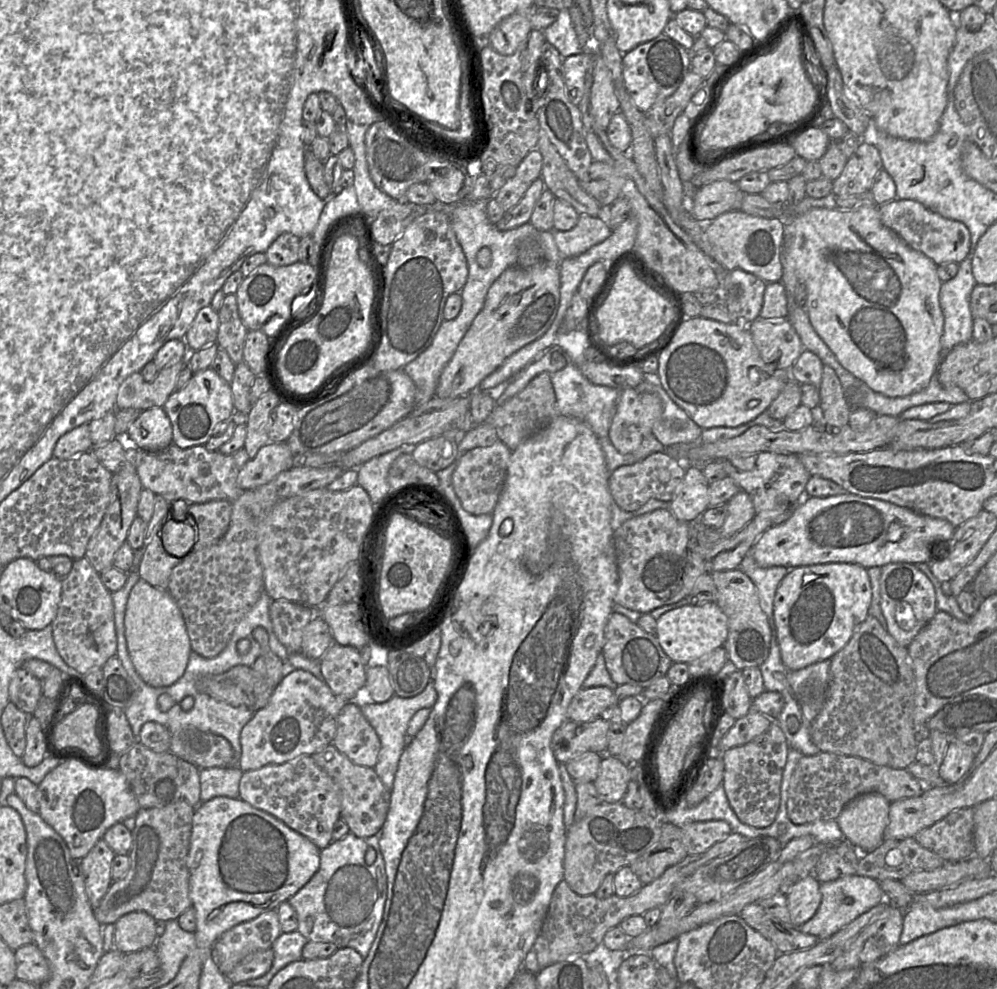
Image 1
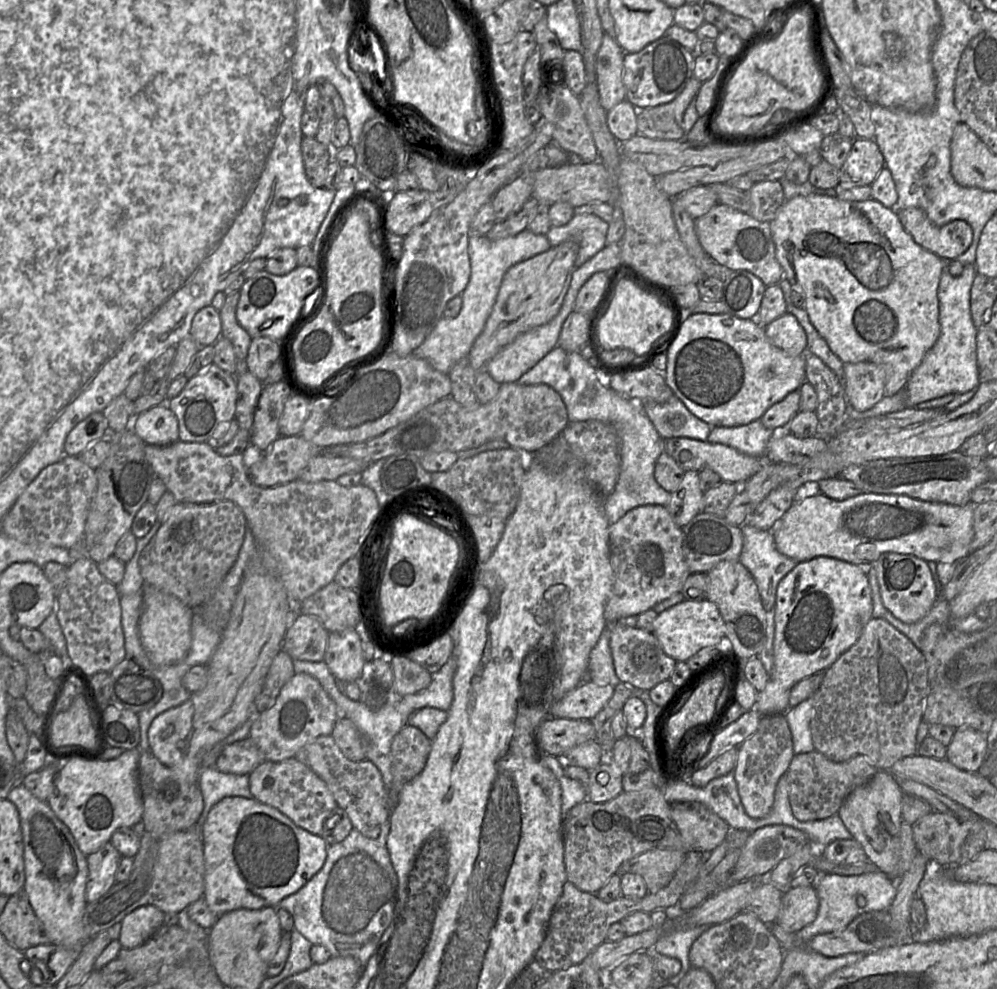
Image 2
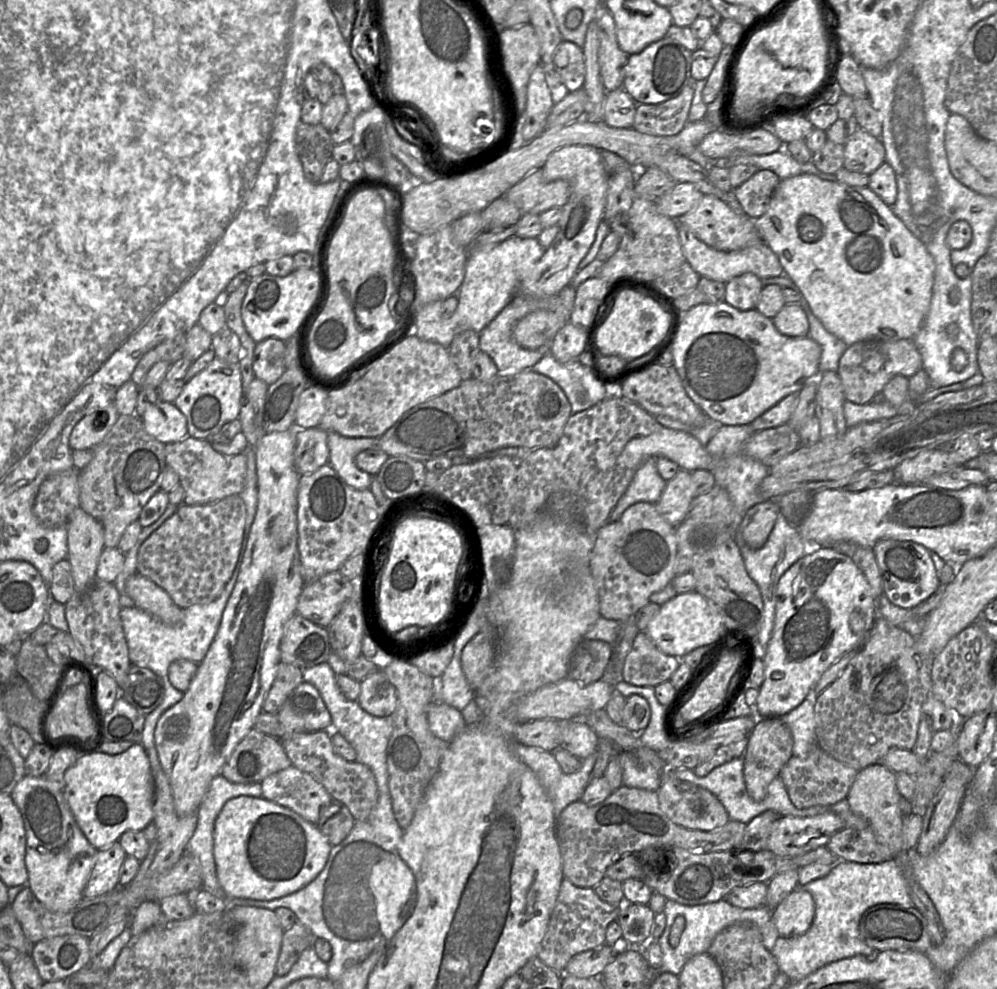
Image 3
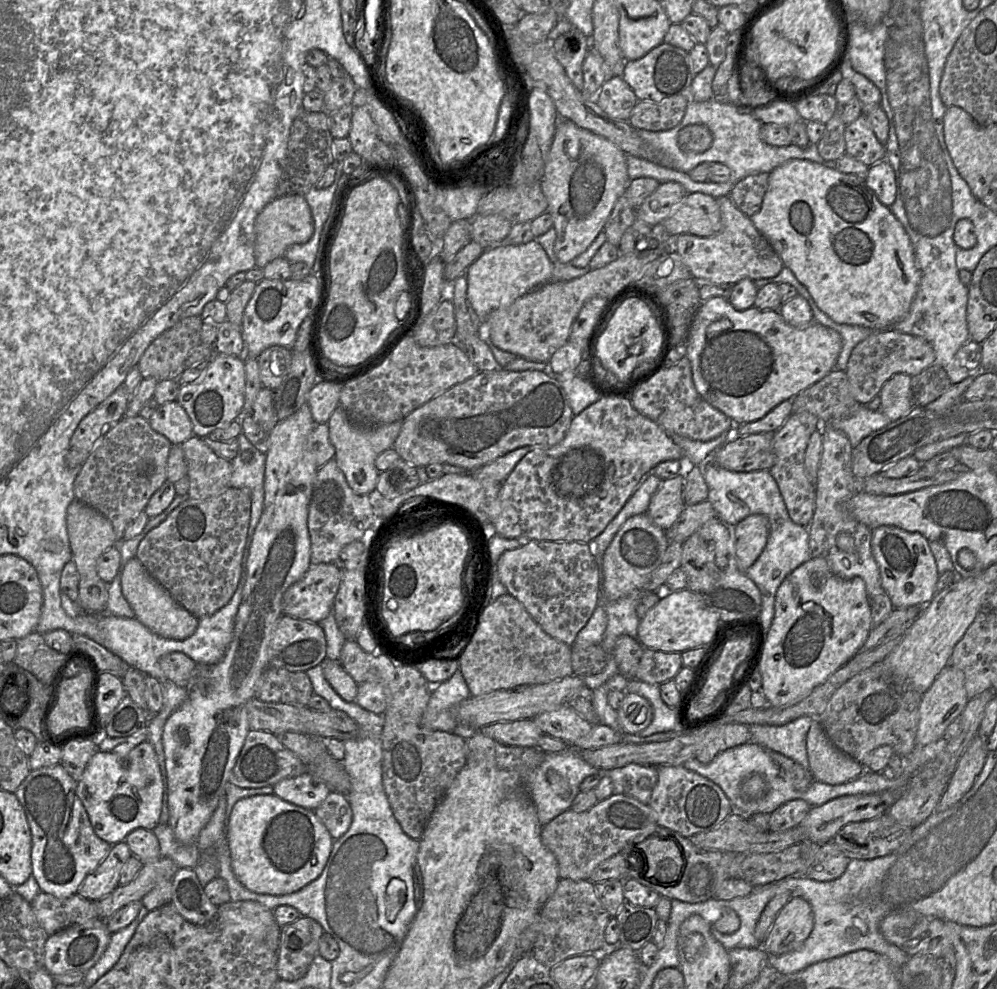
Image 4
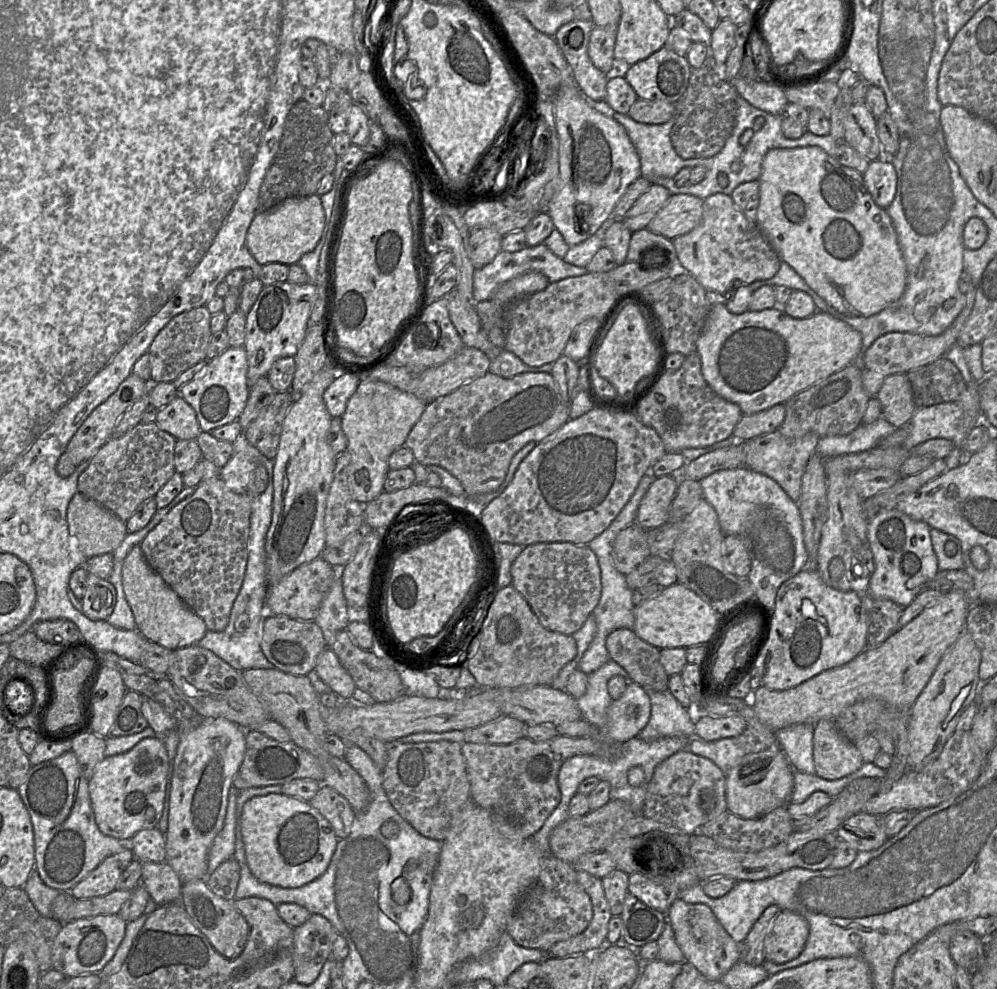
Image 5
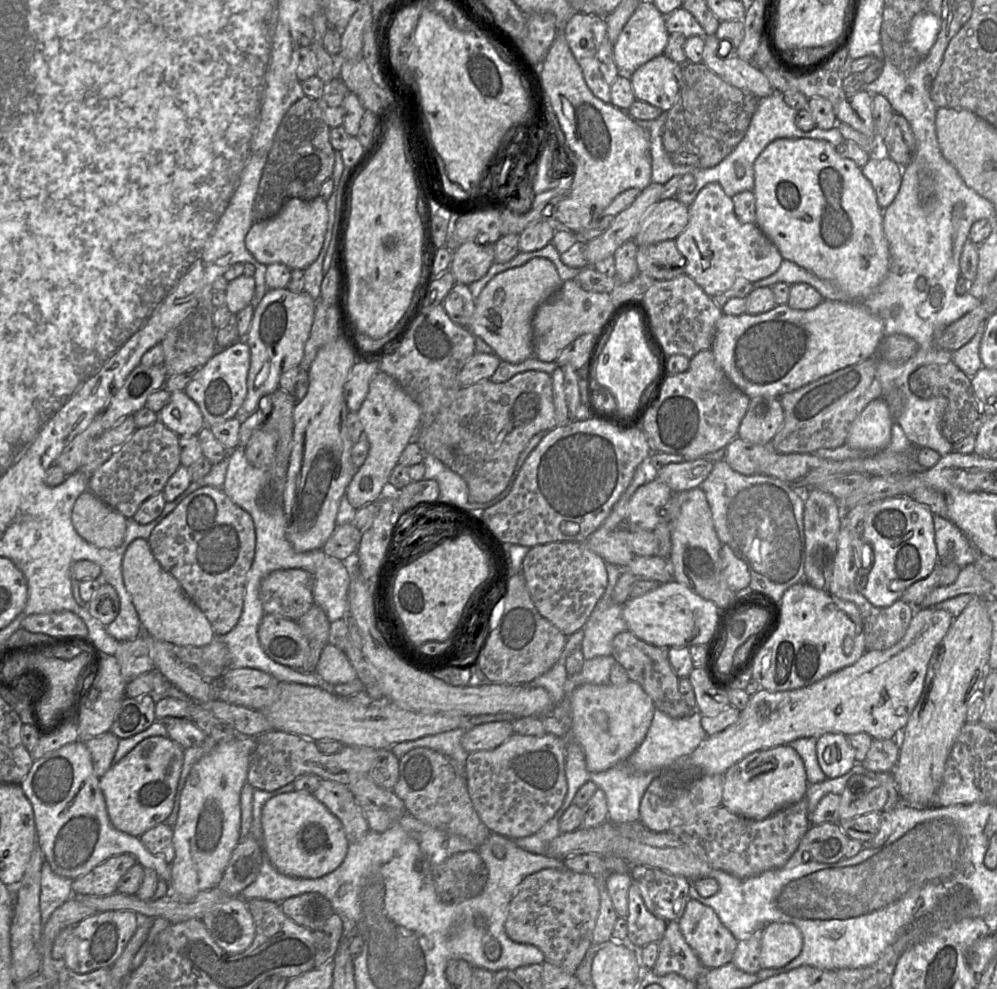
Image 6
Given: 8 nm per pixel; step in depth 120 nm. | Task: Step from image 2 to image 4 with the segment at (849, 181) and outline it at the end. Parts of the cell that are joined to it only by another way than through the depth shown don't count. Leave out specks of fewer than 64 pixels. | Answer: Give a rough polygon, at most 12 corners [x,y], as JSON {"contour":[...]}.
{"contour":[[863,113],[845,129],[846,154],[867,166],[886,149]]}

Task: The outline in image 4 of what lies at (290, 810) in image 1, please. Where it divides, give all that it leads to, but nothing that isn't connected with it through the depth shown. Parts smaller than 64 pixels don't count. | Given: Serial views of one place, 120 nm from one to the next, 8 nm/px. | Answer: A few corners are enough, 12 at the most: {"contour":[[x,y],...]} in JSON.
{"contour":[[305,773],[273,785],[273,794],[314,811],[331,789]]}

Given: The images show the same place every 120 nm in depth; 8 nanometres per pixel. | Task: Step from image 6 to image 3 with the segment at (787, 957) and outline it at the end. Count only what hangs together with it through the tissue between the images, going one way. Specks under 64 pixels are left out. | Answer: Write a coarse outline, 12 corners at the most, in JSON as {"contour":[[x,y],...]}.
{"contour":[[799,886],[772,910],[784,938],[805,934],[814,899]]}

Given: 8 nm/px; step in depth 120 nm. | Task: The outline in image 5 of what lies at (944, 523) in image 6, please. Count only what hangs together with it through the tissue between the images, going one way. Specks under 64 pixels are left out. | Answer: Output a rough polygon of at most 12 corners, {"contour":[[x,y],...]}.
{"contour":[[935,528],[930,537],[939,571],[963,569],[956,537]]}

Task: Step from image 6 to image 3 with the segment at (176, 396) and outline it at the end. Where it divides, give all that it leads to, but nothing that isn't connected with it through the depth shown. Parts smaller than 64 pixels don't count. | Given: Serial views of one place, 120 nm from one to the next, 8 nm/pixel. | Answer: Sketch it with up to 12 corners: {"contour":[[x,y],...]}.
{"contour":[[158,401],[141,419],[164,444],[189,436],[187,419],[173,402]]}

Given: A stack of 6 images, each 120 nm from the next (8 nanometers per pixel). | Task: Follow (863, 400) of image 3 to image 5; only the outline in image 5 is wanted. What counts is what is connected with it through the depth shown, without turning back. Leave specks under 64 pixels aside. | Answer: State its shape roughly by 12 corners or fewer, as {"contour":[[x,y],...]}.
{"contour":[[975,302],[938,336],[892,332],[863,353],[862,384],[876,397],[884,380],[944,356]]}

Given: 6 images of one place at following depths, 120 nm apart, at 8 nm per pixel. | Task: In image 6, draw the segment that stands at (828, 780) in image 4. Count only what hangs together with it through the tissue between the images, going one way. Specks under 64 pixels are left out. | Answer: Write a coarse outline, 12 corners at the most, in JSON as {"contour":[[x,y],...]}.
{"contour":[[826,733],[817,738],[818,763],[827,778],[856,764],[848,737]]}

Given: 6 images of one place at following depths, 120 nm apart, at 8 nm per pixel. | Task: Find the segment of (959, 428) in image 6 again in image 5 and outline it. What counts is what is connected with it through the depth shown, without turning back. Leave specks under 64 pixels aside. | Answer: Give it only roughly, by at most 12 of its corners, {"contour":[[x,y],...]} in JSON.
{"contour":[[944,356],[907,373],[916,408],[958,401],[967,388]]}

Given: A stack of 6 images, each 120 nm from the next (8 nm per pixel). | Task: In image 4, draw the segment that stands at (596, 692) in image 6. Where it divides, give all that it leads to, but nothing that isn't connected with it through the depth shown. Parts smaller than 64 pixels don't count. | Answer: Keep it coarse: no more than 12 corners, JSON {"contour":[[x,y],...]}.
{"contour":[[626,693],[617,713],[623,734],[638,735],[650,725],[653,708]]}

